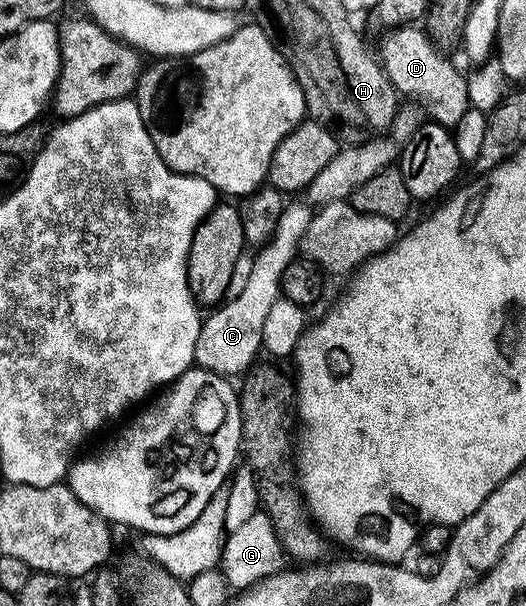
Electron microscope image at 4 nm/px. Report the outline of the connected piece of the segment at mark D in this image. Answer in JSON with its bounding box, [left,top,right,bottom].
[380,25,471,129]

